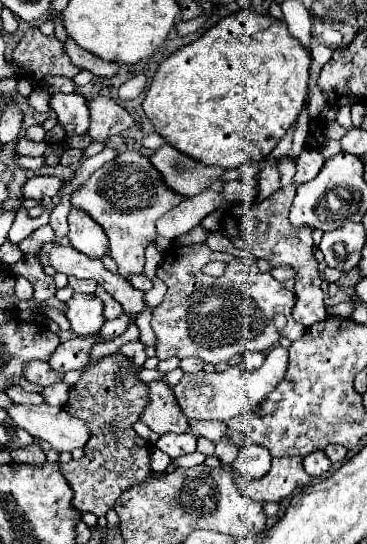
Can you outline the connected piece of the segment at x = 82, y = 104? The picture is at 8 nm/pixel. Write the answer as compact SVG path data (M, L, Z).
M56 92L50 96L50 108L56 112L56 120L58 120L58 124L64 126L68 136L86 134L86 130L88 130L88 106L80 94Z

